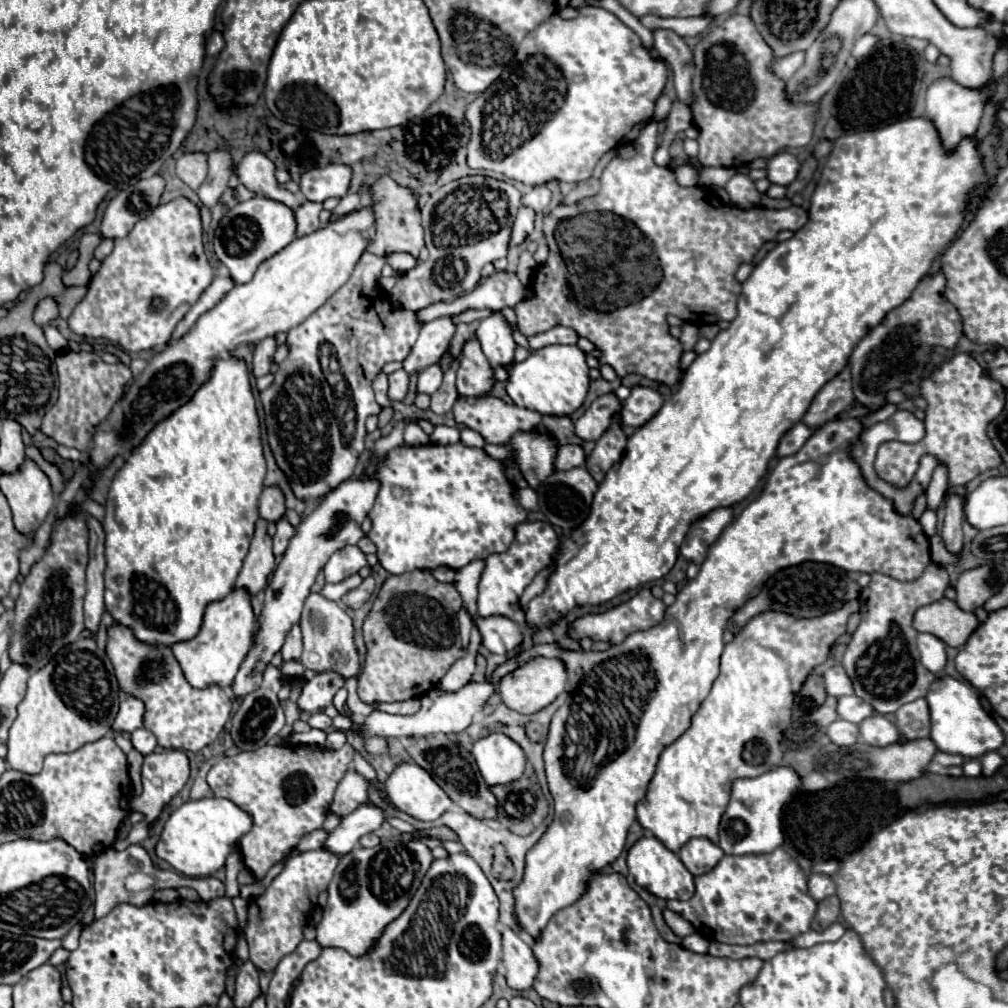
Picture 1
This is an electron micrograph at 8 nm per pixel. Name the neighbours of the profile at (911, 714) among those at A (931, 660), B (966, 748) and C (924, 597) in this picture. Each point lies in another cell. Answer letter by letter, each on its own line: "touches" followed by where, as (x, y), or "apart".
A: apart
B: touches (929, 716)
C: touches (909, 702)

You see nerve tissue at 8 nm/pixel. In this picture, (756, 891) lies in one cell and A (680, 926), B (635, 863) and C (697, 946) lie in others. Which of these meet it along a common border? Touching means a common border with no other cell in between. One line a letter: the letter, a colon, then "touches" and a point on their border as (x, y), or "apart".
A: touches (682, 917)
B: touches (688, 898)
C: touches (703, 935)

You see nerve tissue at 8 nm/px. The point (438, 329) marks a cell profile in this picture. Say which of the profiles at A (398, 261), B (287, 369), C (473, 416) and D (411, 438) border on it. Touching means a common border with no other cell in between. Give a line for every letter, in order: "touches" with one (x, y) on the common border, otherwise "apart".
A: apart
B: touches (415, 342)
C: apart
D: apart

